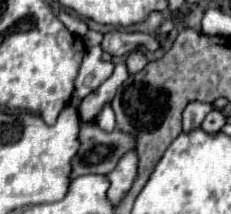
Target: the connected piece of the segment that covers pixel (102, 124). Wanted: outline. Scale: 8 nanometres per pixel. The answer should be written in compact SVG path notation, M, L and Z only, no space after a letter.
M105 106L105 108L103 108L103 112L99 114L99 118L97 118L95 124L97 124L101 130L105 130L105 132L111 132L111 130L115 128L115 114L113 114L111 106Z

